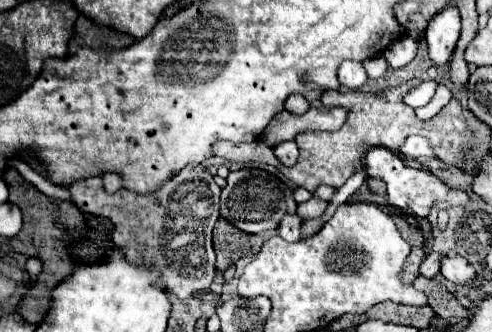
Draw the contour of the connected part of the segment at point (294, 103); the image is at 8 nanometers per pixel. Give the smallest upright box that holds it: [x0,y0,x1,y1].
[285,94,309,114]

